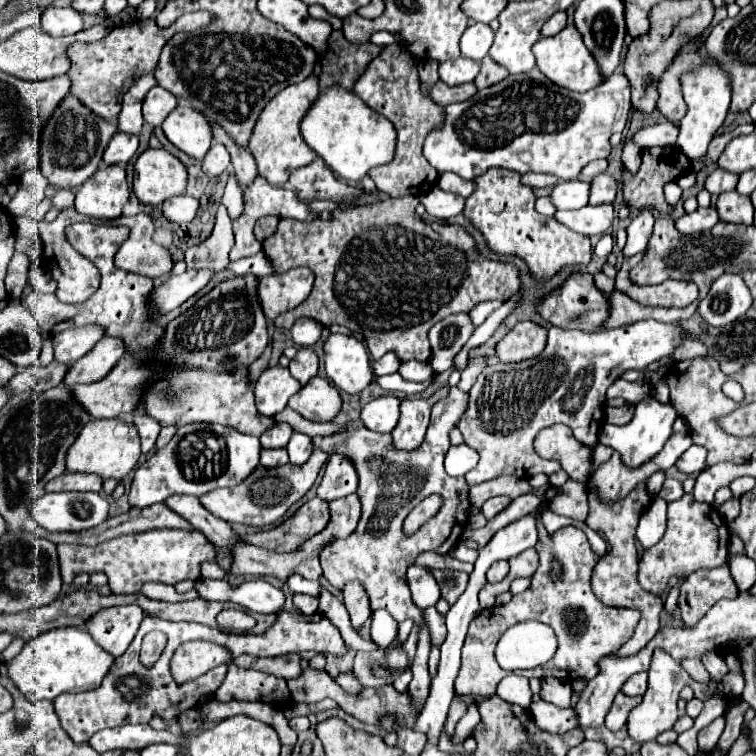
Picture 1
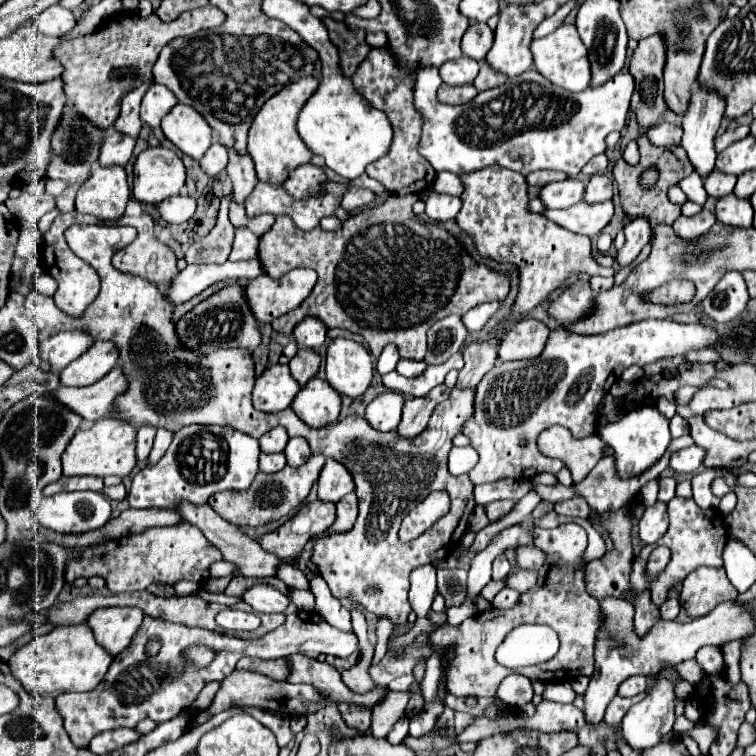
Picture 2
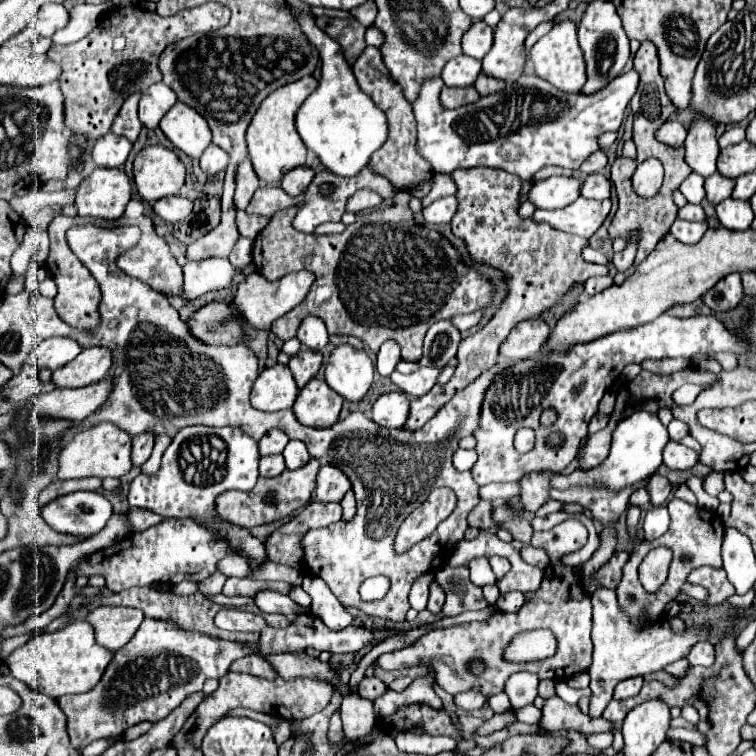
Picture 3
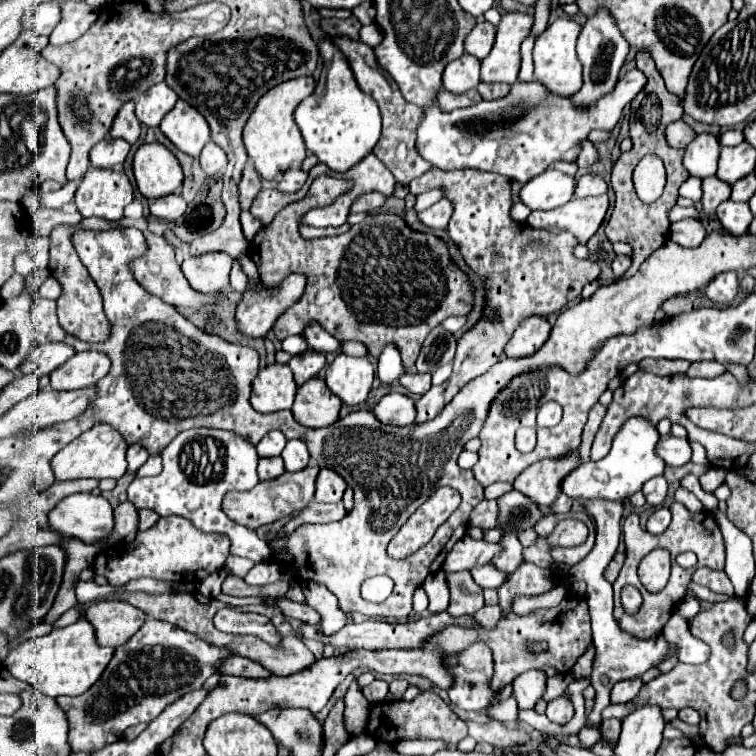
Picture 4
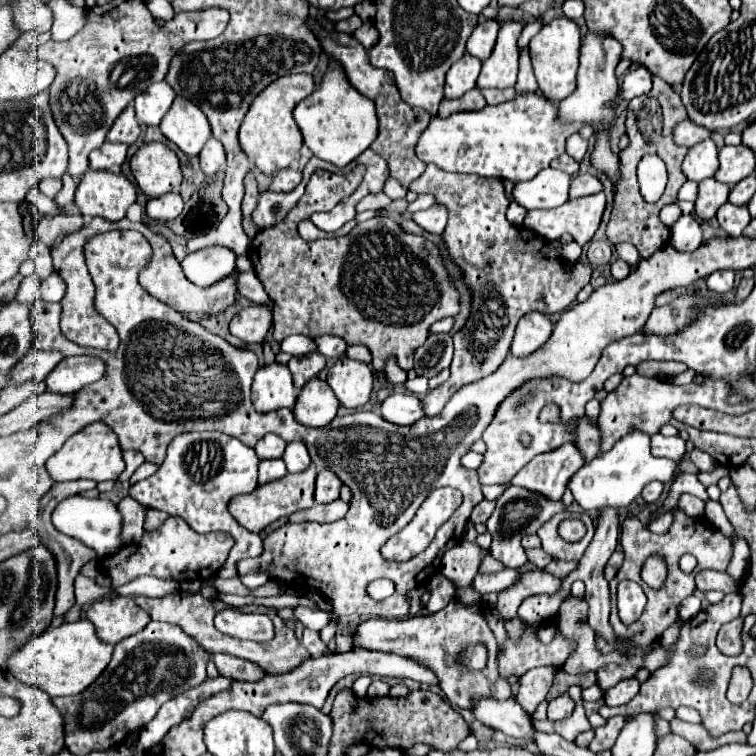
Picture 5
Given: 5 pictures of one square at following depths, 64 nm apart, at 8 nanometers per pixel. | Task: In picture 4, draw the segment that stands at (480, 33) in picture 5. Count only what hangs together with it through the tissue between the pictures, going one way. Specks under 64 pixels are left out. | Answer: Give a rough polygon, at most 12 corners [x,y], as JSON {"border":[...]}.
{"border":[[480,20],[466,36],[468,54],[484,60],[494,46],[496,28]]}

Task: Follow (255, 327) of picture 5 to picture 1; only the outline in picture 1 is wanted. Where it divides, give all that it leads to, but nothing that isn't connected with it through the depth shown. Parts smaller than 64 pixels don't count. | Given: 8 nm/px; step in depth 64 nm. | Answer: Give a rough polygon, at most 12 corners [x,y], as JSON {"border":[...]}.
{"border":[[310,268],[260,278],[268,320],[302,304],[314,284]]}

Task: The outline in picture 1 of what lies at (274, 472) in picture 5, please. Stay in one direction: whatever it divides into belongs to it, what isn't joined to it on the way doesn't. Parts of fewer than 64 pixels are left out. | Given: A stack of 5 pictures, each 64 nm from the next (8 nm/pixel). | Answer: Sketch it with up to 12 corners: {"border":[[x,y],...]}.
{"border":[[286,448],[262,450],[260,464],[276,468],[288,462]]}

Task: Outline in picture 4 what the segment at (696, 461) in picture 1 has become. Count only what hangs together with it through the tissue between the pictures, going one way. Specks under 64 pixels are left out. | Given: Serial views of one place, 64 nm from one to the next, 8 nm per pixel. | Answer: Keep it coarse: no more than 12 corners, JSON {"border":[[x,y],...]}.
{"border":[[666,436],[656,454],[666,466],[684,466],[692,448],[684,438]]}

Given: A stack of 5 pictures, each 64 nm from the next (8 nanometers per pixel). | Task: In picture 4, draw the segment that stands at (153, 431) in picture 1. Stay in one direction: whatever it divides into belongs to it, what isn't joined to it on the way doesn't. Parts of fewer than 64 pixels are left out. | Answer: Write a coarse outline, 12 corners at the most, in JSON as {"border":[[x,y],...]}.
{"border":[[142,444],[128,448],[128,474],[136,472],[146,460]]}

